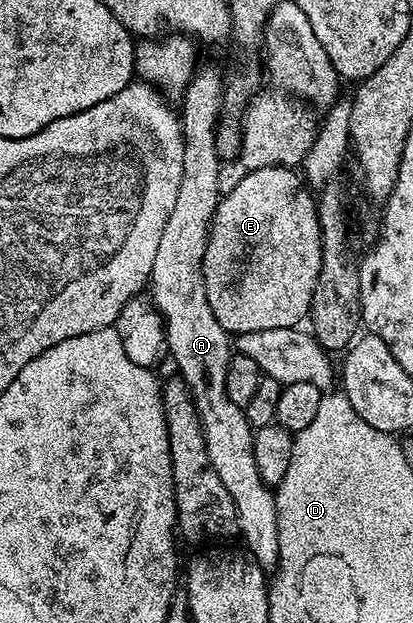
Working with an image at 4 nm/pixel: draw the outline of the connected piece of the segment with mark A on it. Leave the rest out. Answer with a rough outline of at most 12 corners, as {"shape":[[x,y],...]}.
{"shape":[[224,77],[184,89],[182,183],[150,278],[239,536],[279,566],[275,492],[226,395],[230,334],[202,275],[220,205]]}

